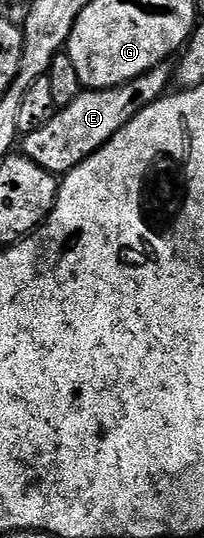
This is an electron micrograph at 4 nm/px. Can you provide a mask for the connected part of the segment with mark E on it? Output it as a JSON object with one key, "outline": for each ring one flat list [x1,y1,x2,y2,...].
{"outline":[[164,63,117,87,84,89,77,95,77,99,73,99,73,103,62,106,55,112,53,119,49,119,49,123,45,123,41,131,26,134,21,141,21,152,23,156,33,159,33,163,45,167,45,171,56,175,67,173,89,159,89,155,97,152,102,145,107,145,109,139,113,139,113,135,121,131,121,127,130,123,145,107,159,101,172,85,172,66]]}

